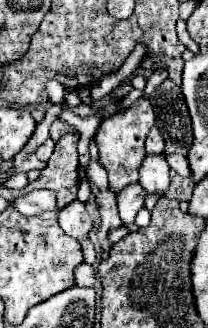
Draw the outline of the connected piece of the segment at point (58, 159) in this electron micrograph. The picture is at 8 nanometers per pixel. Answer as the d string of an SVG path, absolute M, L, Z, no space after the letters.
M64 134L60 142L56 144L56 150L48 162L48 166L40 172L40 178L36 182L30 182L26 190L34 188L50 188L56 192L58 206L66 206L72 200L76 200L78 190L78 136L76 134Z

